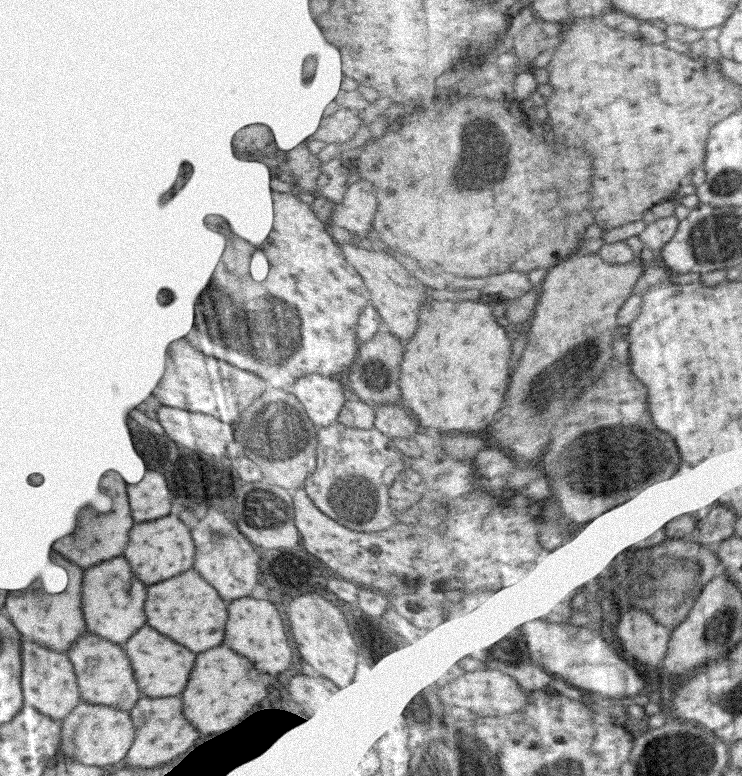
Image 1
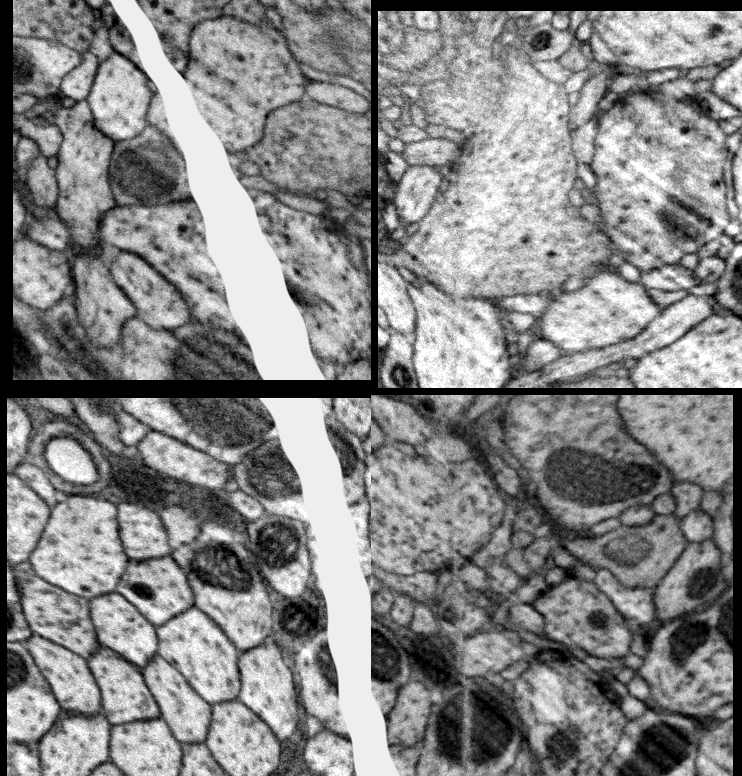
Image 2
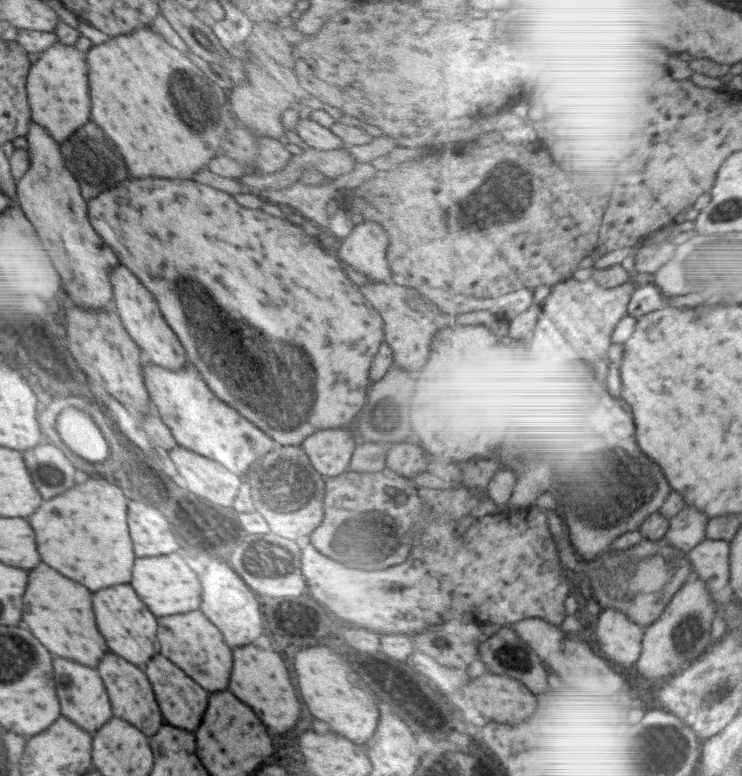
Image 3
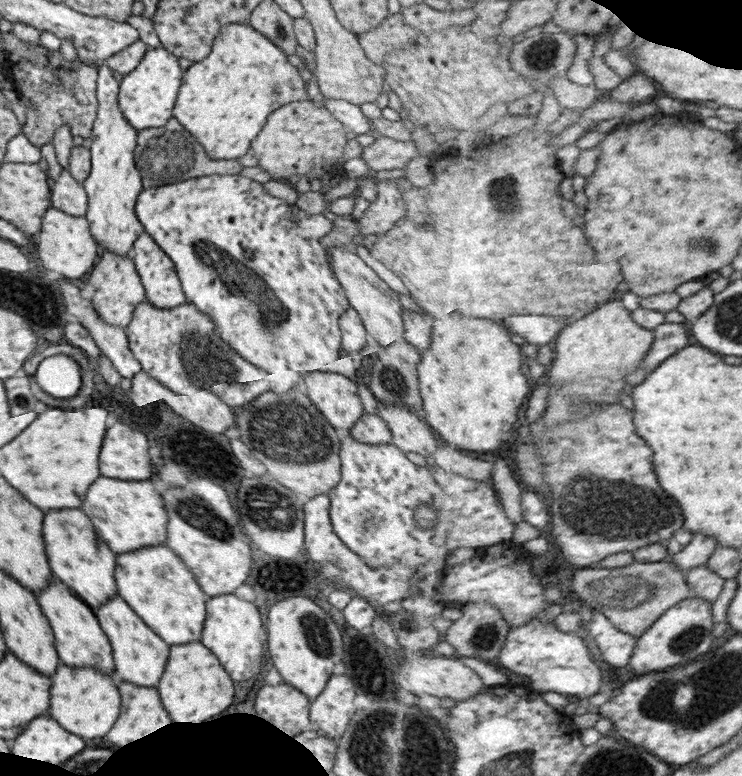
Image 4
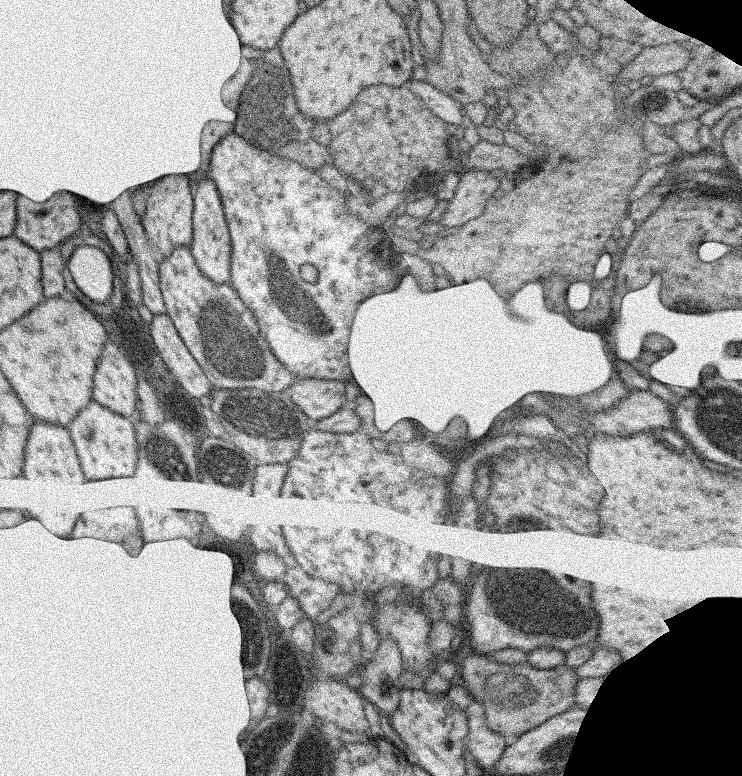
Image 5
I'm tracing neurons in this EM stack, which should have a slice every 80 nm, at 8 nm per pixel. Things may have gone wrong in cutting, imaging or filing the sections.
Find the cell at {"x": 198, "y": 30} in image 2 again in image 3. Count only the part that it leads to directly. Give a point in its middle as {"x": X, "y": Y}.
{"x": 154, "y": 103}

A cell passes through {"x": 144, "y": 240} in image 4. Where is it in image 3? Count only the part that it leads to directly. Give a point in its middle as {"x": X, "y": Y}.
{"x": 139, "y": 311}

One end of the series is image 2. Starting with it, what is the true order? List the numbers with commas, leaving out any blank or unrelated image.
2, 5, 4, 1, 3

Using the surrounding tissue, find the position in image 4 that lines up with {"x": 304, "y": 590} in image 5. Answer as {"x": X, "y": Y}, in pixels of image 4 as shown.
{"x": 372, "y": 585}

